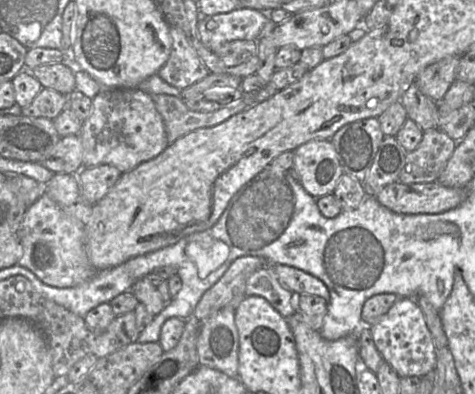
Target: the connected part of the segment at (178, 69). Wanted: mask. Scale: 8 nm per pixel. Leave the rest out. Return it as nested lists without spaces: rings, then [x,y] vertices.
[[[170,27],[170,35],[172,38],[170,56],[157,72],[161,79],[183,90],[211,74],[184,32]]]

